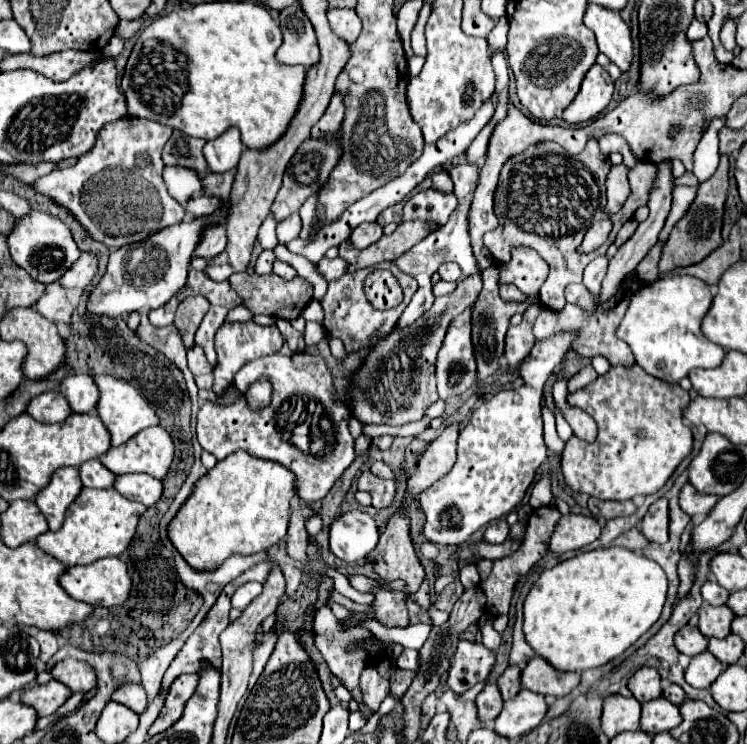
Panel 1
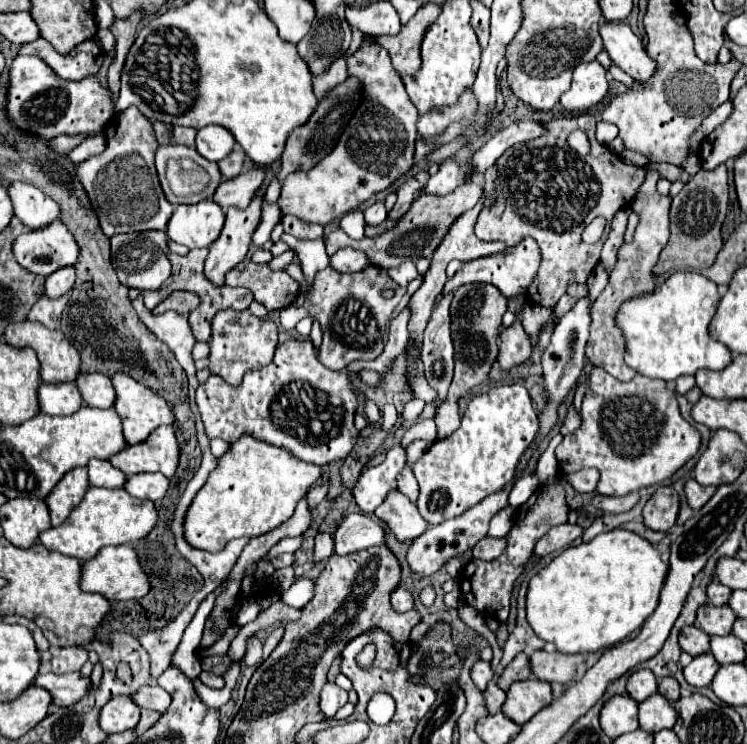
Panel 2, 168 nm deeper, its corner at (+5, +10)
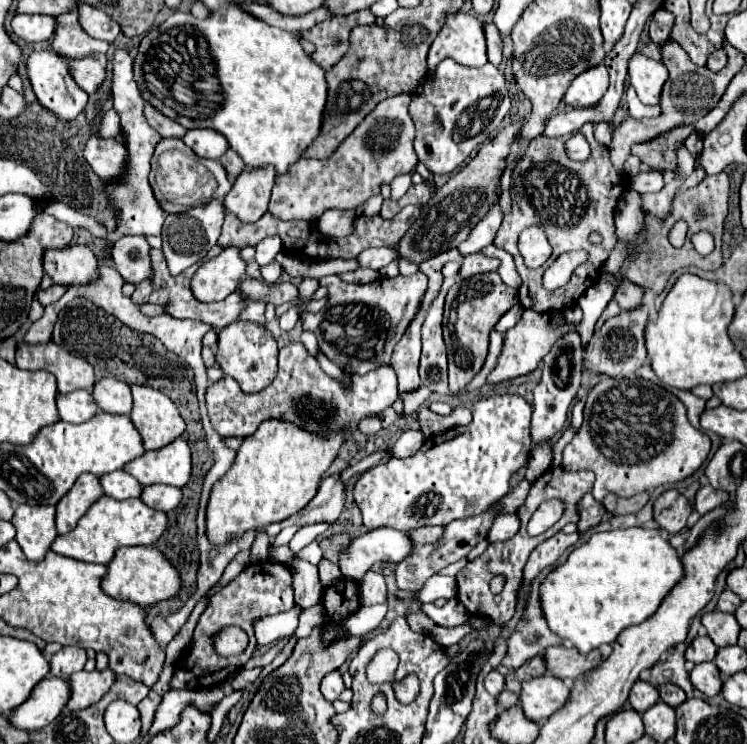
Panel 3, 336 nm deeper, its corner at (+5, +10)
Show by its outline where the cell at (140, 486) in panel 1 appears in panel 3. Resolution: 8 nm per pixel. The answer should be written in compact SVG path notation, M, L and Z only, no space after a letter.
M148 486L144 488L144 494L140 498L144 504L148 504L154 510L170 512L180 504L182 490L174 486Z

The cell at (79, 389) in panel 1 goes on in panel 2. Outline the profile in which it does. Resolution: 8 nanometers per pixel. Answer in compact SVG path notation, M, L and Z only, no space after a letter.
M80 372L76 378L76 386L82 394L84 404L94 408L110 408L114 402L114 390L112 382L106 374L100 372Z

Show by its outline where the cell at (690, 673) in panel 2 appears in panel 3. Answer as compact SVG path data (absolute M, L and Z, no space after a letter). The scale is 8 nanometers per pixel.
M714 662L698 664L690 672L690 680L702 694L706 694L710 698L720 694L720 690L722 690L722 674L720 674L720 670L716 670Z

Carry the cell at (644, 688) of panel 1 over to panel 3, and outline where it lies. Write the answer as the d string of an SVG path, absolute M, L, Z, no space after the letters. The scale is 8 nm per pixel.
M638 680L632 686L628 700L630 700L632 710L636 710L638 714L644 714L650 706L654 706L660 700L660 696L658 696L658 690L652 684L646 684L646 682Z

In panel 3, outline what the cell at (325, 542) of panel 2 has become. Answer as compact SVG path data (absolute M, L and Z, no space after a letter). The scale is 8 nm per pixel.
M322 560L320 564L318 564L318 572L320 572L320 582L322 582L322 586L332 586L332 584L336 584L336 582L340 582L340 578L342 578L342 572L340 572L340 568L338 566L334 566L330 560Z

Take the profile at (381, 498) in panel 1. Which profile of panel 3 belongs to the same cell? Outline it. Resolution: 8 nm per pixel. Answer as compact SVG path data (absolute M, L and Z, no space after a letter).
M426 526L420 530L412 530L412 534L408 534L416 544L434 544L440 540L440 536L444 534L442 526Z

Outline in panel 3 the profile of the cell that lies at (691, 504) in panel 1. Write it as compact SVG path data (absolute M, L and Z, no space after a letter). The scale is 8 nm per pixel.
M702 486L696 494L696 502L694 502L694 508L698 510L700 516L708 514L710 510L714 510L716 506L722 506L726 500L730 498L728 492L724 490L716 490L712 486Z

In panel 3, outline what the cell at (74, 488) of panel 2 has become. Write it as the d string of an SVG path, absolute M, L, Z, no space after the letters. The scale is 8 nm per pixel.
M82 474L76 480L76 486L56 506L58 534L68 534L70 530L74 530L78 520L102 496L104 496L104 490L102 490L100 478L96 478L94 474Z

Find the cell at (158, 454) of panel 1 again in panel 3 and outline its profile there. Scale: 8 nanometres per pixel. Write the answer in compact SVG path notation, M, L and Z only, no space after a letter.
M176 438L176 442L136 458L136 462L130 462L124 470L132 474L142 486L170 484L184 488L192 474L190 446L184 438Z

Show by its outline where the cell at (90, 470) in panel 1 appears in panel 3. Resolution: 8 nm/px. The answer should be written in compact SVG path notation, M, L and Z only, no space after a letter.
M118 470L116 474L106 474L100 478L106 496L114 500L128 500L128 498L140 498L142 484L138 484L136 478L132 478L128 472Z

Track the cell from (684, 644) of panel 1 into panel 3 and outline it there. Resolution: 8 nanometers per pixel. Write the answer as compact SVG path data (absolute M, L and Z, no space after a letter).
M696 636L692 640L692 644L686 648L686 660L694 662L694 664L712 662L714 656L716 656L716 646L708 636Z

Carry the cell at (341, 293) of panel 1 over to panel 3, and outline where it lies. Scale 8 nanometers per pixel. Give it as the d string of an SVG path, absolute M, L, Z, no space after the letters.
M426 274L380 278L370 284L348 284L338 276L320 280L328 288L328 304L318 314L302 314L302 328L316 334L320 350L344 372L366 374L380 366L390 364L394 346L418 314L422 298L428 290Z

